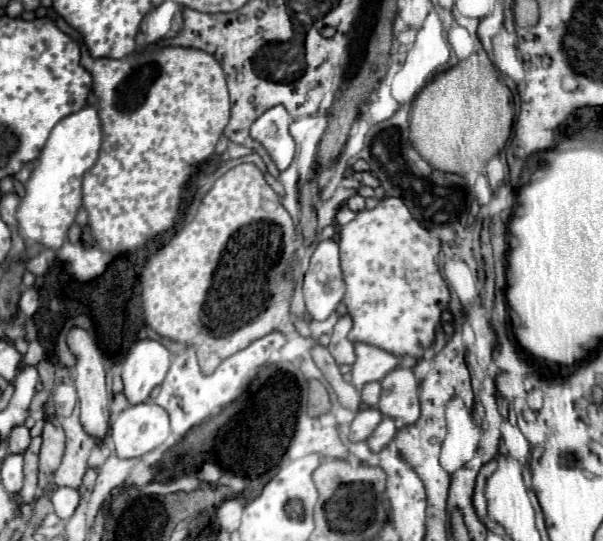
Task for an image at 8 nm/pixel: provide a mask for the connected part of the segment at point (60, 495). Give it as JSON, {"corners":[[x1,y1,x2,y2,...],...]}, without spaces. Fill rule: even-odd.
{"corners":[[58,488,52,494,52,504,54,504,56,514,62,520,68,520,74,514,74,510,78,508,78,504,80,504,80,492,74,490,74,488]]}

